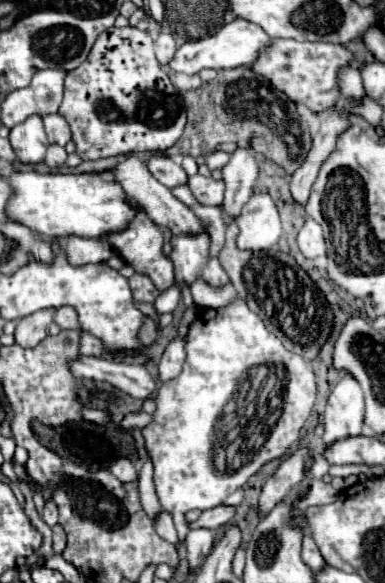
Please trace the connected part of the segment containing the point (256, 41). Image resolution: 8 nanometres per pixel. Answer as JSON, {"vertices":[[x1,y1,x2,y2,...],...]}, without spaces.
{"vertices":[[234,19,232,23,224,25,216,35,206,37,206,39,198,39,198,41,188,41,186,45,182,45,174,59,170,61,170,69,172,71,180,71,186,75,194,75,198,71,202,71,202,67,212,67,212,69,222,69,222,67,250,67,260,51,264,51,266,47,272,45,272,37,266,35,266,31,256,25,250,23,246,19]]}

